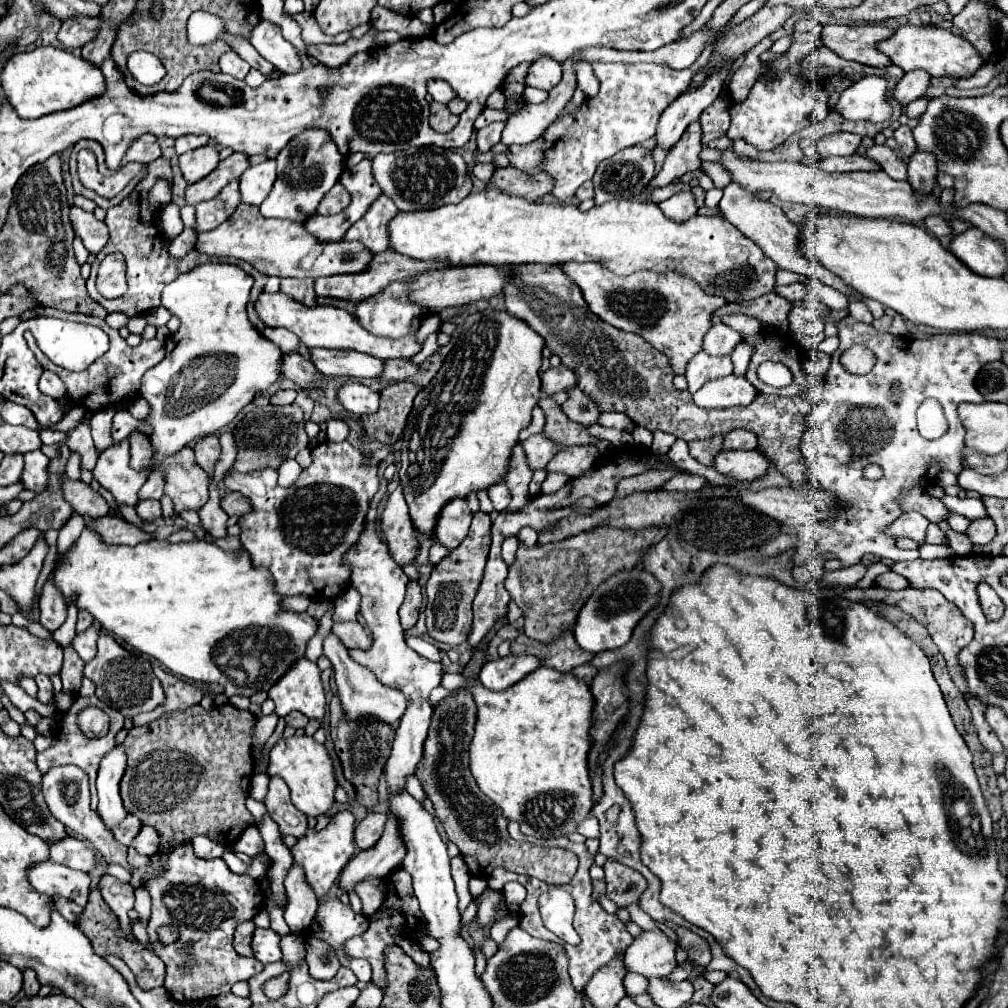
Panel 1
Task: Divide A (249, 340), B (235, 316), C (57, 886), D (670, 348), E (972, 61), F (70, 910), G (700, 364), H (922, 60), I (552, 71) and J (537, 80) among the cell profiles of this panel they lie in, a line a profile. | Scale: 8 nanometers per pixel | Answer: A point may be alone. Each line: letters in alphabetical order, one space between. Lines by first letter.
A B
C
D
E H
F
G
I J

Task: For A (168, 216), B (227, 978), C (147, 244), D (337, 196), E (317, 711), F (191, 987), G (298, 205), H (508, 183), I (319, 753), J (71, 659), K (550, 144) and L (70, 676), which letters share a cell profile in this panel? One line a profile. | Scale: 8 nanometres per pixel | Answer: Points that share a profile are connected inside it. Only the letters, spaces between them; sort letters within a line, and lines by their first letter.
A
B F
C
D
E
G
H
I
J L
K

